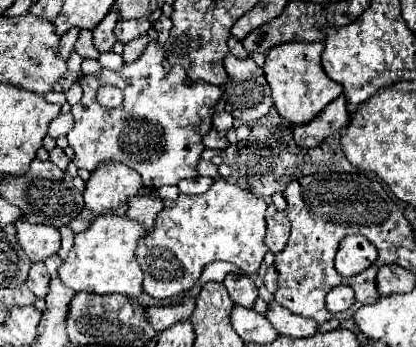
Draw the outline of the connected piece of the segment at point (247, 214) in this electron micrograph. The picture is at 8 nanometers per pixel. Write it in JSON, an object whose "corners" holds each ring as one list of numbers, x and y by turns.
{"corners":[[215,179,215,183,213,183,213,185,209,187,209,191,203,193,203,195,183,195,183,193,181,193,177,201,165,201,163,213,159,213,159,221,155,221,155,229,153,229,151,233,147,233,147,237,143,237,143,239,139,241,139,245,137,245,137,259,139,259,139,265,141,265,143,273,145,273,145,281,143,281,145,293,151,295,151,297,161,297,161,299,165,299,165,297,175,297,175,295,179,295,179,293,183,293,183,291,189,291,189,289,197,283,197,279,201,277,203,267,209,265,209,263,213,263,213,261,229,261,229,263,235,263,245,275,257,273,257,269,259,269,259,265,261,265,261,261,263,261,263,257,265,257,265,253,267,253,267,245,263,243,263,239,265,239,265,209,267,209,267,205,265,205,263,199,255,197,251,191,245,191,245,189,237,187,237,185,227,183,225,179]]}

